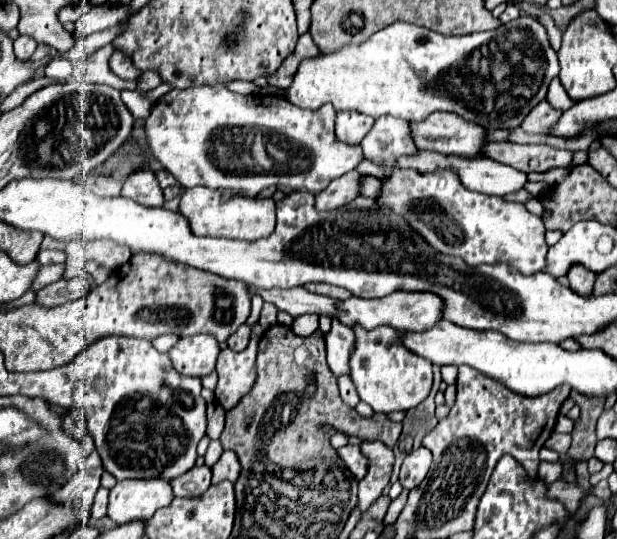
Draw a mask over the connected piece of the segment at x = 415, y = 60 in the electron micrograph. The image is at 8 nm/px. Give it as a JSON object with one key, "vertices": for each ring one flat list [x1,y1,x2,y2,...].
{"vertices":[[521,14,517,20,511,20,507,24,501,24,499,28,495,30,489,30,489,32,473,32,469,36,443,36,443,34,437,34,437,32,431,32,429,28,423,28,423,26,415,26,415,24,407,24,407,22,397,22,397,24,389,24,389,28,381,28,379,32,375,32,367,42,359,44,359,46,345,46,341,48,339,52,333,52,333,54,319,54,317,58,311,58,311,60,303,60,297,74,295,74,295,80,293,84,289,86,289,92,287,92,287,100,293,102,295,106,299,108,307,108,307,110,319,110,323,104,331,102,335,106,335,110,355,110,355,112,361,112,361,114,367,114,367,116,373,116,373,118,379,118,383,114,389,114,389,116,395,116,395,118,403,118,407,122,417,122,417,120,425,120,429,114,437,112,437,110,443,110,443,112,457,112,461,114,465,120,471,120,471,122,477,122,477,124,487,124,485,128,489,130,495,130,495,128,507,128,507,130,513,130,517,126,521,126,521,120,529,114,531,108,535,108,537,102,545,100,545,94,547,94,547,88,549,88,549,82,559,74,559,60,557,60,557,52,551,48,549,44,549,36,547,36,547,28,533,16,529,14]]}

